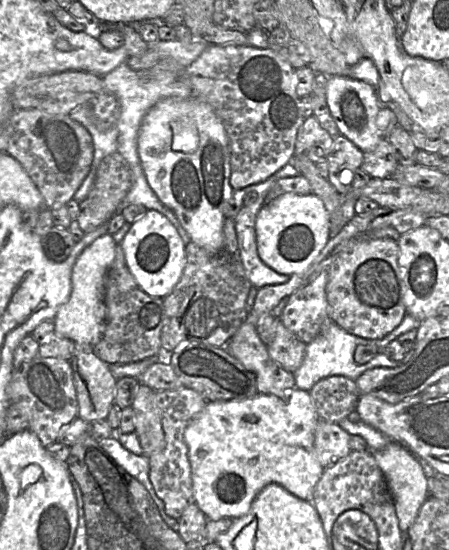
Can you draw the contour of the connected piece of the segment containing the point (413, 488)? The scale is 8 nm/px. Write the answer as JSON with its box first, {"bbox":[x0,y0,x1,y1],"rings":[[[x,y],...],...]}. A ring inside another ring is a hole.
{"bbox":[373,442,429,533],"rings":[[[391,442],[385,448],[373,451],[373,454],[393,497],[400,530],[406,533],[429,496],[428,477],[417,457],[397,442]]]}

